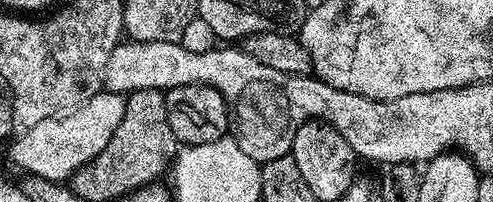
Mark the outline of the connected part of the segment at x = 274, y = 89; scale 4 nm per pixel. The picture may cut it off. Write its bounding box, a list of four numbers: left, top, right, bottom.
[106,40,454,166]

